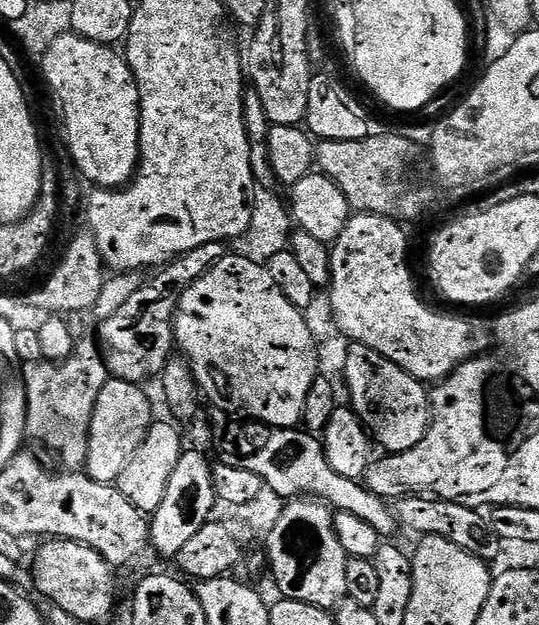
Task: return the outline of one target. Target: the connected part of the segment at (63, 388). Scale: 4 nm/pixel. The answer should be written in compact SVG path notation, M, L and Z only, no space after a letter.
M79 344L70 357L58 364L42 360L28 363L22 369L28 400L26 433L30 439L42 439L51 449L57 450L64 467L69 470L84 465L95 400L109 379L104 358L94 346Z

